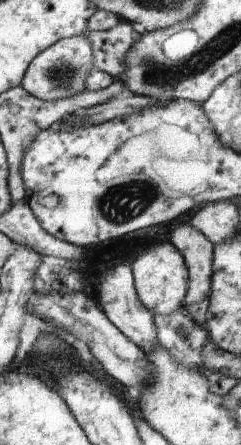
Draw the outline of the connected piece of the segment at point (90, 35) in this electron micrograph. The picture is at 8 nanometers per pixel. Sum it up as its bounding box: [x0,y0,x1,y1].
[84,20,142,79]

